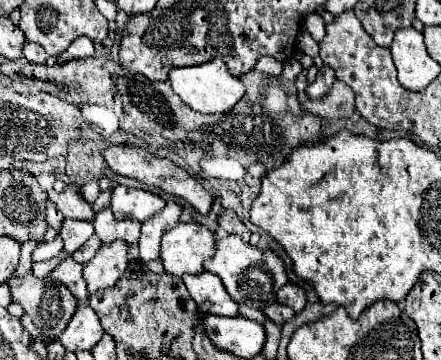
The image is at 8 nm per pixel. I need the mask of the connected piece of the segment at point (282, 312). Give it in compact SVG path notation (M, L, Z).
M277 302L265 306L263 312L267 314L269 320L273 320L273 322L279 324L279 326L283 326L287 320L291 320L291 318L295 316L295 312L293 312L289 306L283 306L283 304L277 304Z

